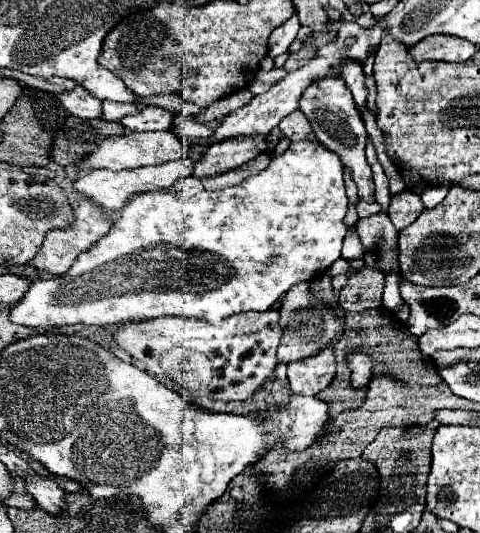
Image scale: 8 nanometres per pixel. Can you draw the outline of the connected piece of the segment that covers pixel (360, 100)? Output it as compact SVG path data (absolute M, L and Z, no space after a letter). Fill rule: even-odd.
M348 62L342 66L342 80L350 88L356 106L366 106L366 86L364 86L364 72L358 62Z

